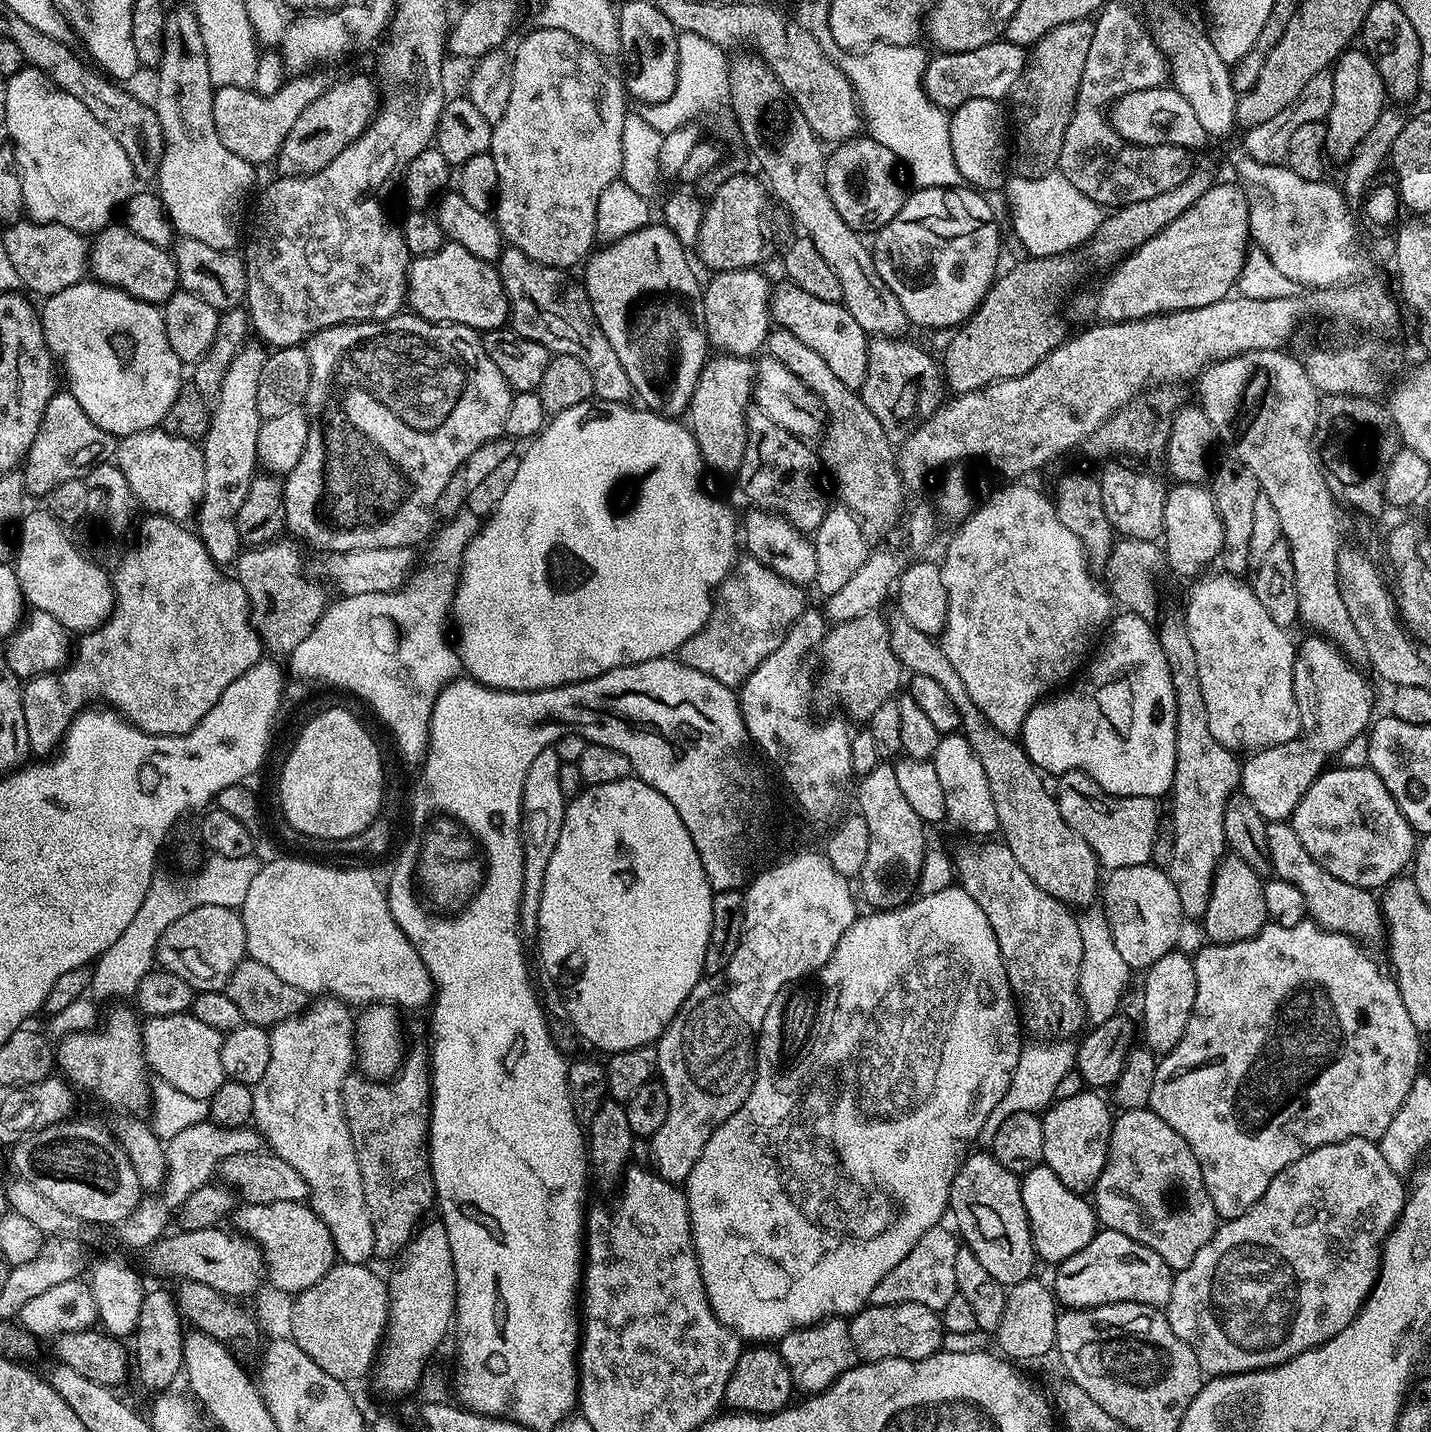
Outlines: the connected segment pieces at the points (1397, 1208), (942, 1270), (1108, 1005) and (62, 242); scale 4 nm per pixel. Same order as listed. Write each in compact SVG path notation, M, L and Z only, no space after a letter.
M1355 1136L1342 1142L1318 1146L1318 1150L1310 1150L1310 1154L1298 1158L1298 1162L1290 1162L1290 1166L1279 1172L1274 1182L1270 1182L1270 1186L1266 1186L1266 1194L1262 1194L1262 1198L1258 1198L1258 1202L1254 1202L1254 1206L1250 1206L1246 1214L1223 1221L1210 1238L1210 1242L1206 1242L1206 1246L1198 1250L1194 1262L1190 1262L1190 1266L1179 1269L1173 1275L1170 1302L1166 1309L1170 1330L1174 1330L1174 1334L1178 1334L1182 1342L1192 1347L1198 1358L1201 1373L1215 1378L1237 1376L1239 1372L1254 1372L1258 1368L1272 1368L1276 1364L1285 1364L1287 1360L1306 1350L1317 1348L1319 1344L1334 1338L1334 1334L1342 1334L1342 1330L1346 1330L1346 1326L1354 1322L1354 1318L1360 1313L1360 1307L1376 1284L1384 1242L1396 1225L1396 1219L1404 1212L1406 1184L1404 1188L1402 1181L1402 1176L1395 1173L1386 1159L1382 1158L1379 1143Z
M937 1226L926 1230L918 1242L914 1242L914 1250L878 1282L872 1291L871 1303L878 1306L894 1306L895 1304L921 1304L930 1310L941 1313L946 1302L957 1296L956 1283L954 1282L954 1257L958 1254L961 1245L957 1237Z
M1085 911L1079 917L1082 934L1082 966L1080 967L1080 1000L1084 1003L1087 1019L1093 1025L1104 1024L1110 1017L1117 1015L1120 999L1128 988L1130 969L1118 954L1111 936L1111 928L1103 911Z
M27 218L9 223L4 230L2 243L6 246L6 254L10 254L10 262L14 265L21 285L25 289L28 287L29 293L37 292L40 298L47 298L85 279L89 271L90 244L81 233L61 224L37 224Z

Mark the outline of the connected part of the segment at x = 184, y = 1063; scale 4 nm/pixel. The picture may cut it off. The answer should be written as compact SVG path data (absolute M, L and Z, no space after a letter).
M188 1012L174 1013L169 1016L150 1016L143 1021L144 1056L147 1067L157 1072L159 1079L168 1083L183 1094L209 1101L214 1090L225 1082L222 1070L223 1035L218 1030L198 1022Z

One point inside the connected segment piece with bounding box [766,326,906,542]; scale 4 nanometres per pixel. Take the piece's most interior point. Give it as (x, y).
(861, 460)

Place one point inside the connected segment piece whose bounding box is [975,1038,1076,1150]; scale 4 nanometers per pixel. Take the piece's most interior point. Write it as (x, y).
(1041, 1066)

